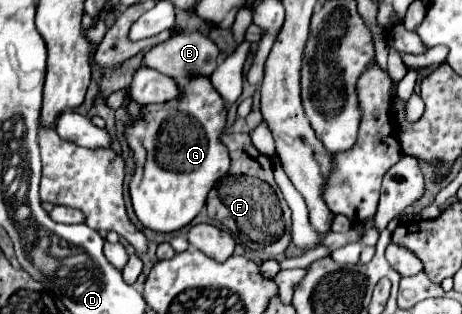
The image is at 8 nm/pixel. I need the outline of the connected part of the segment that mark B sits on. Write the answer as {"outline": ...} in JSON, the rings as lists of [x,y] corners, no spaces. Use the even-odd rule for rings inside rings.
{"outline":[[[198,31],[196,33],[174,33],[168,41],[156,45],[144,55],[144,65],[176,79],[178,83],[184,83],[186,79],[192,79],[196,75],[210,77],[214,69],[218,67],[218,53],[220,53],[218,47],[206,35]]]}

